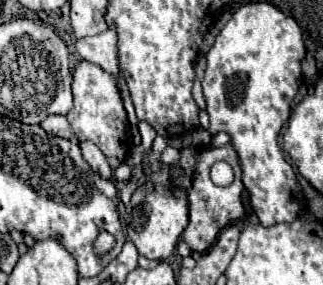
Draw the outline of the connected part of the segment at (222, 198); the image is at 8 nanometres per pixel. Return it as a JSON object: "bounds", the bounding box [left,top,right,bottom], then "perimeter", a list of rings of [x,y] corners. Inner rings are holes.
{"bounds":[183,144,245,252],"perimeter":[[[225,144],[225,146],[201,146],[197,148],[197,158],[195,158],[195,176],[193,176],[193,184],[187,192],[187,202],[189,202],[189,224],[183,230],[183,240],[189,244],[191,250],[197,252],[205,252],[209,250],[219,232],[229,226],[235,220],[241,220],[245,216],[245,206],[243,206],[243,182],[241,182],[241,166],[239,166],[239,156],[233,148],[233,144]],[[215,162],[227,162],[233,172],[235,172],[235,180],[229,186],[215,186],[209,178],[209,168]]]}

